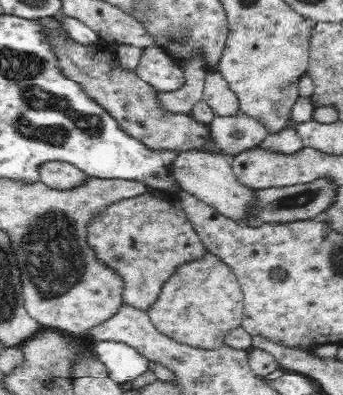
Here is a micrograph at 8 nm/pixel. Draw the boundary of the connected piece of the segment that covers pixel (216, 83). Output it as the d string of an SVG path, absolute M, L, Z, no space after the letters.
M210 71L206 75L204 101L208 103L214 117L230 117L240 109L240 101L236 93L228 87L226 79L222 79L220 71Z

